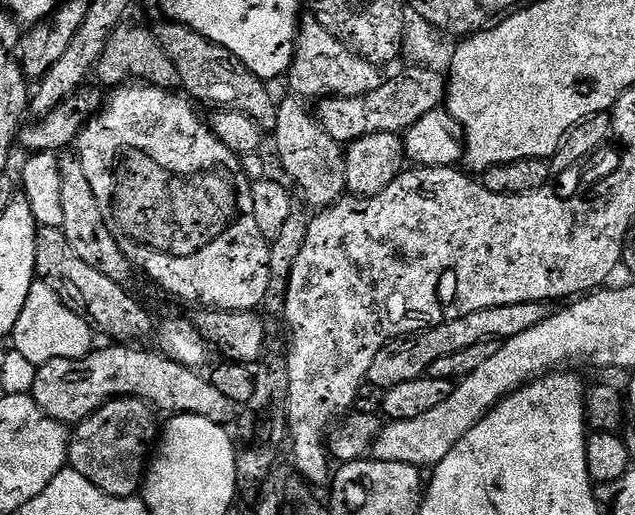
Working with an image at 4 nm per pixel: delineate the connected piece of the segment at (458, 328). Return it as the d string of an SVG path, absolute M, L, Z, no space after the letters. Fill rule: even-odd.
M524 302L508 306L492 306L488 310L464 314L464 318L456 318L440 326L425 328L424 331L414 332L410 336L398 336L386 343L380 354L376 354L368 380L384 389L400 386L400 382L412 382L412 378L427 375L432 362L444 358L447 354L468 350L468 346L476 346L485 340L499 342L511 340L516 338L516 334L524 334L524 330L532 330L532 326L540 326L540 322L544 322L547 315L548 308L545 303Z

